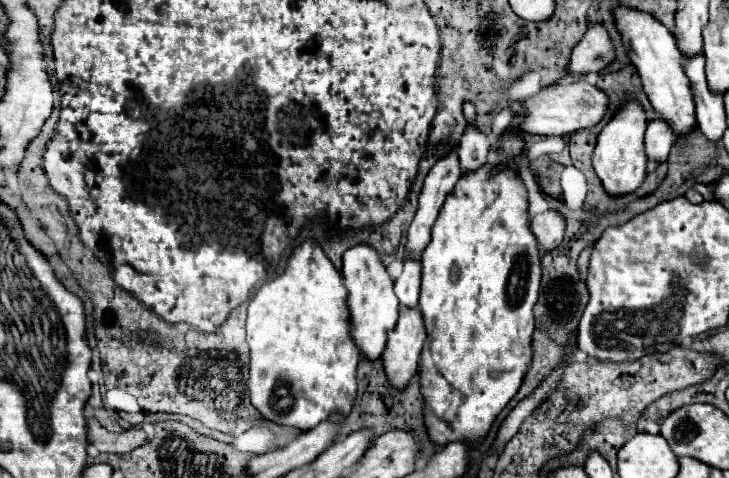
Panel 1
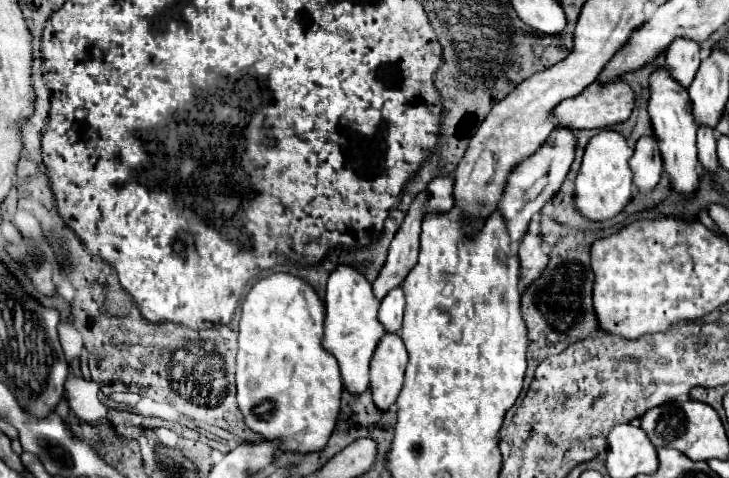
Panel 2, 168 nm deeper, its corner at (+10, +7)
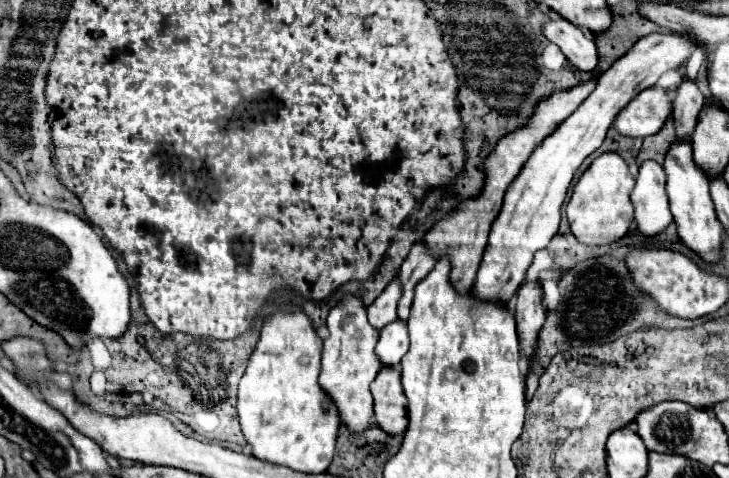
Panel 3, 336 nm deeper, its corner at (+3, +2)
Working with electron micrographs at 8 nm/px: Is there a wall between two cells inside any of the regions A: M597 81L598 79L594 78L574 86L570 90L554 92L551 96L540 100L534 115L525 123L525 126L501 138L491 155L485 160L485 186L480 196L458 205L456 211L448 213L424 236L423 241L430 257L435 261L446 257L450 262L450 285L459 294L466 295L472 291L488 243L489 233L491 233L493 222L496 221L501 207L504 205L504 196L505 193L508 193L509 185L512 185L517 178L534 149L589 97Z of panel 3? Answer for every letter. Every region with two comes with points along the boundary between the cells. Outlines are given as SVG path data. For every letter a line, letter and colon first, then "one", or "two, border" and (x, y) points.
A: one

